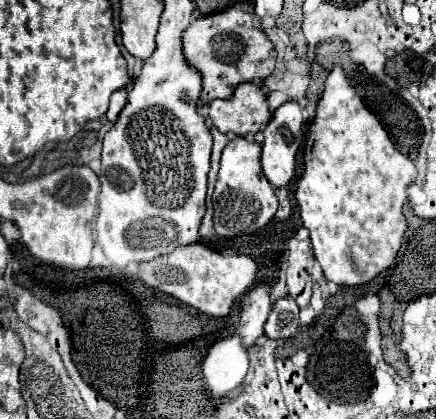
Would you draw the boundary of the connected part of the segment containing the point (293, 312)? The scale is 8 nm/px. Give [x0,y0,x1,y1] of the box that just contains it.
[266,296,298,340]

